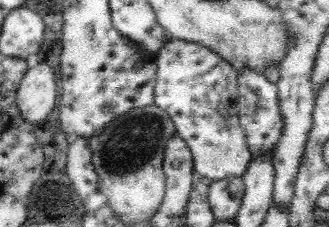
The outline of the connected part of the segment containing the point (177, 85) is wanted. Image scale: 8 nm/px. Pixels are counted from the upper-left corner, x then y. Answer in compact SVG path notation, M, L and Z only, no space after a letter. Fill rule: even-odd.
M173 37L156 56L154 105L169 114L190 150L193 169L211 181L242 176L253 156L236 109L238 71L210 48Z

